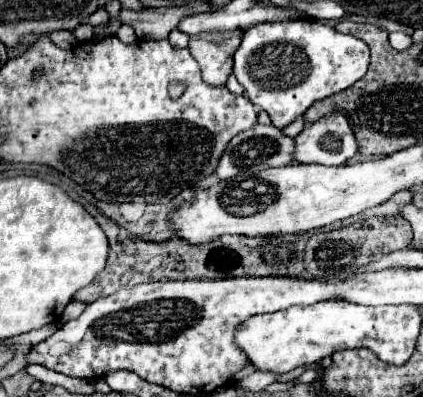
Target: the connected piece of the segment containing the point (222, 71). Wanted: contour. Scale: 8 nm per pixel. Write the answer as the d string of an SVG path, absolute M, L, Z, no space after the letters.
M231 35L223 41L191 39L189 51L201 67L203 81L209 85L223 85L233 69L233 55L241 43L241 35Z

